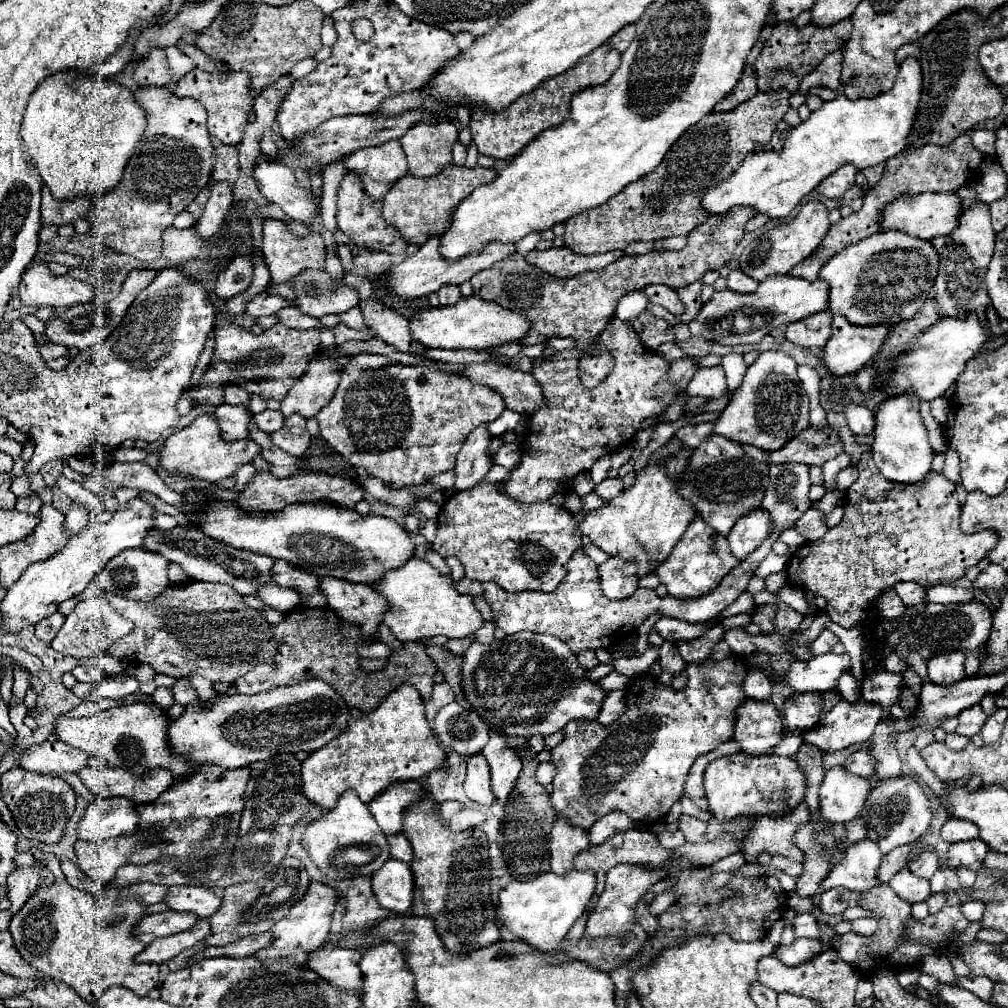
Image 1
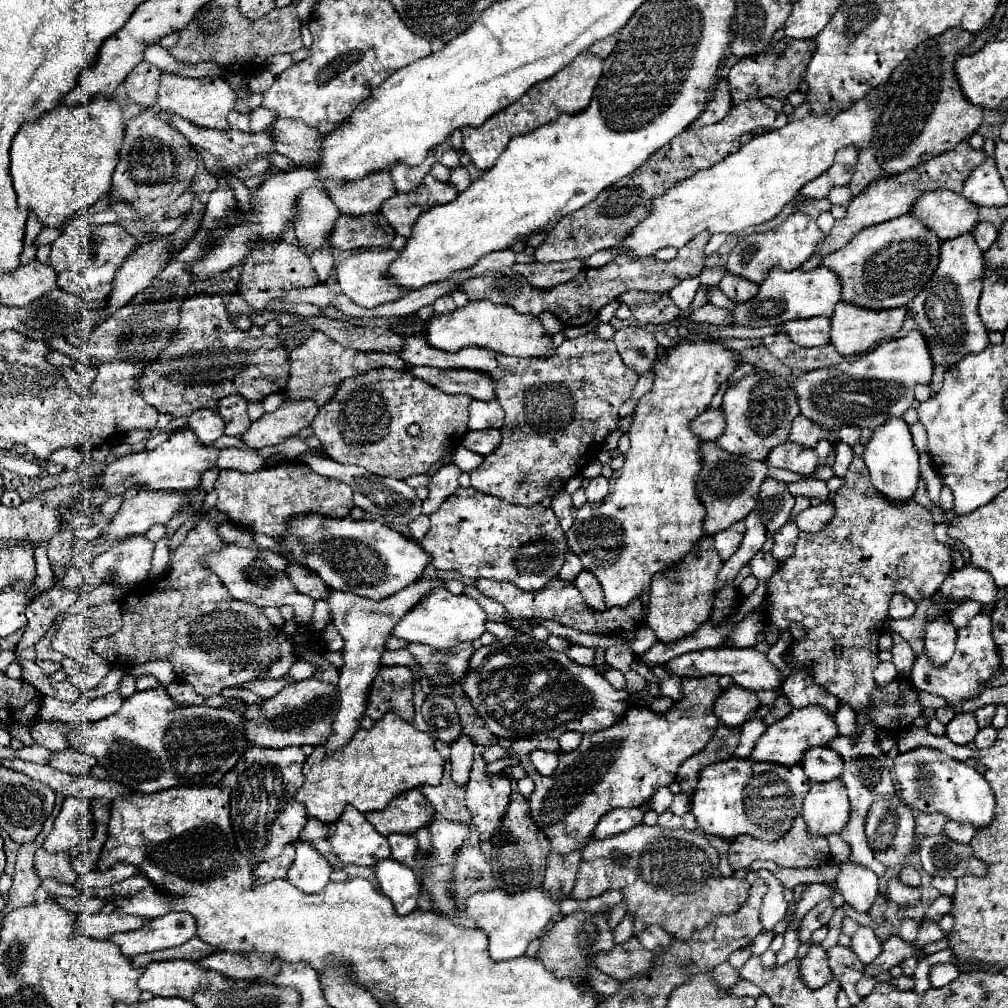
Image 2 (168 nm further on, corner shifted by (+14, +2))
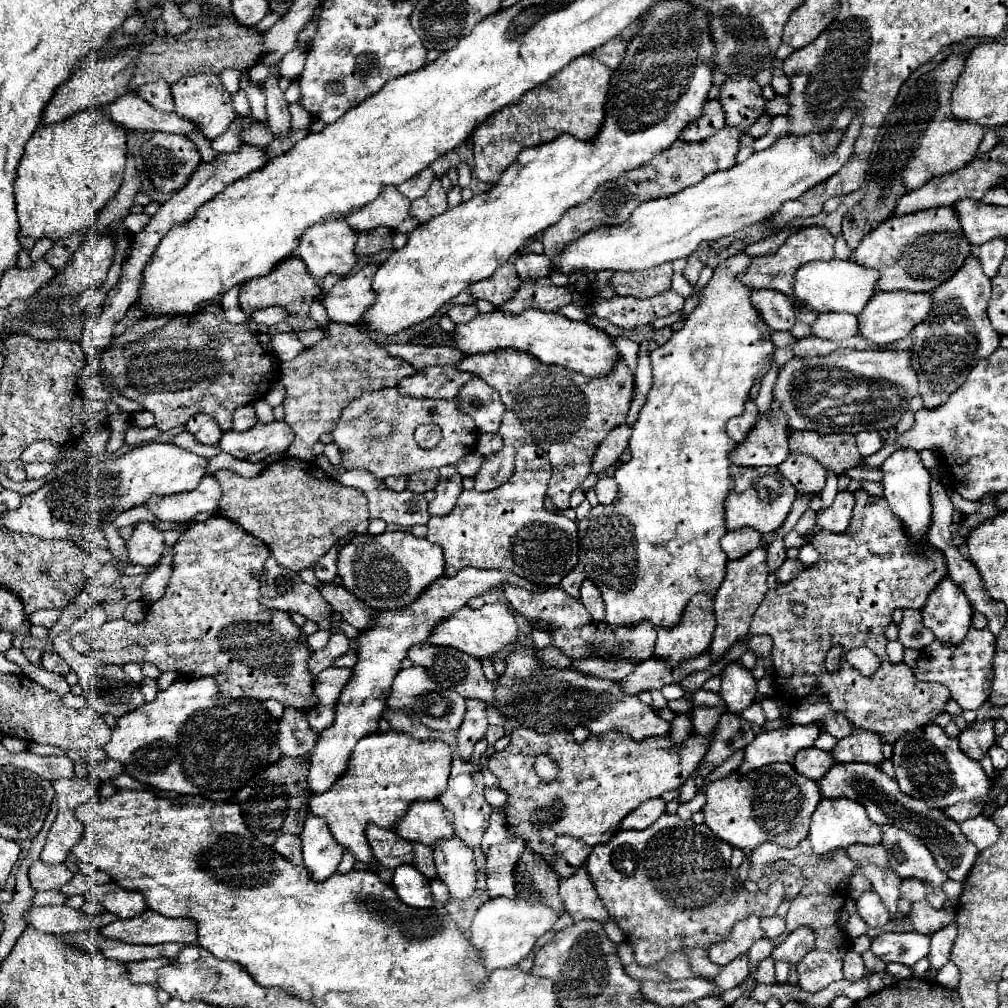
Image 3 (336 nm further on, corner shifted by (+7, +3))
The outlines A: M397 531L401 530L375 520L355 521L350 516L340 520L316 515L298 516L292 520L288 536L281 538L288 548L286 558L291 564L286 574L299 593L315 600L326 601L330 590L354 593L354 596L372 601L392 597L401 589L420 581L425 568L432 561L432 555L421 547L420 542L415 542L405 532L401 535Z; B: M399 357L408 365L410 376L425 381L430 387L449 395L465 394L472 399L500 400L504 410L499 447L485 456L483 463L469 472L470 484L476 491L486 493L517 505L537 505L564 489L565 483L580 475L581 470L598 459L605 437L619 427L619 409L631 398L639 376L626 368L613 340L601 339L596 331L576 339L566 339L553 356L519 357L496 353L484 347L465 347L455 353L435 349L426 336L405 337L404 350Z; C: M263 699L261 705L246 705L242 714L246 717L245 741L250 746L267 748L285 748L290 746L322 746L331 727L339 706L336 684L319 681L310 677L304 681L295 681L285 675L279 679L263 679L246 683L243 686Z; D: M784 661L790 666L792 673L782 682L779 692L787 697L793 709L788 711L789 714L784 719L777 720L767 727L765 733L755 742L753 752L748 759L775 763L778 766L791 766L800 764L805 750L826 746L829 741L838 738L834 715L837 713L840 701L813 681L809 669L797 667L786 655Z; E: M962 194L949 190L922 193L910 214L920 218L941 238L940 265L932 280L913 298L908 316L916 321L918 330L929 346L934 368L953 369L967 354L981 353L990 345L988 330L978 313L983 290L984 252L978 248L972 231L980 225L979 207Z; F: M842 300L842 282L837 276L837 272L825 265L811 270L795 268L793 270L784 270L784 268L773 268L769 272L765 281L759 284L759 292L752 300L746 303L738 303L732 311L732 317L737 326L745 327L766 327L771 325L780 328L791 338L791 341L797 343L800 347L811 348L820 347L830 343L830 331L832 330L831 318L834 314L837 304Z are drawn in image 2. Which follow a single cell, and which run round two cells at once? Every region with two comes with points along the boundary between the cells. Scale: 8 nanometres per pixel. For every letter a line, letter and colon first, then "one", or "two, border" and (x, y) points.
A: two, border (291, 565), (302, 564), (310, 568), (329, 590)
B: two, border (408, 366), (468, 368), (481, 372), (492, 381), (496, 397)
C: two, border (294, 684), (290, 684), (270, 699), (263, 700)
D: two, border (793, 709), (808, 704), (821, 705), (833, 716)
E: two, border (971, 233), (965, 232), (955, 238), (942, 240)
F: two, border (829, 318), (820, 315), (811, 316), (808, 319), (787, 320), (779, 327)

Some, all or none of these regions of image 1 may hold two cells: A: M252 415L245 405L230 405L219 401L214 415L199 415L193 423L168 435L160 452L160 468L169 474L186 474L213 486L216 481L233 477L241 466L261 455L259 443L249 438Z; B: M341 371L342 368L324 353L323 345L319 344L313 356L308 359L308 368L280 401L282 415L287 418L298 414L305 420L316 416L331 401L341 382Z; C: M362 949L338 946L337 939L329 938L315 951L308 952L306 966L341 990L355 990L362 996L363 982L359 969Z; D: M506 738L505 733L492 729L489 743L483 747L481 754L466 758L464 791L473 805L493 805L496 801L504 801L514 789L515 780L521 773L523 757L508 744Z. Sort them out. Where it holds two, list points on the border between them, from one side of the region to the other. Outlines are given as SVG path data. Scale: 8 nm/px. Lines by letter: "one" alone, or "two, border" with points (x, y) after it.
A: two, border (214, 415), (213, 417), (218, 423), (220, 434), (226, 440), (238, 440), (248, 437)
B: one
C: one
D: two, border (482, 753), (489, 770), (491, 790), (497, 800)

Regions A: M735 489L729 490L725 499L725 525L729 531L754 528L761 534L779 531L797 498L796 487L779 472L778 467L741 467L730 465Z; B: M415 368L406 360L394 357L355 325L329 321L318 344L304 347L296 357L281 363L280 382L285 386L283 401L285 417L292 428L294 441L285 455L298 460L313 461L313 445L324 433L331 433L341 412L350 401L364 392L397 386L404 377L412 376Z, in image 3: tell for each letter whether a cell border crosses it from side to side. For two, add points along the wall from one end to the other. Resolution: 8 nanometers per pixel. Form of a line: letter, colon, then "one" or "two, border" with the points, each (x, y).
A: one
B: one

